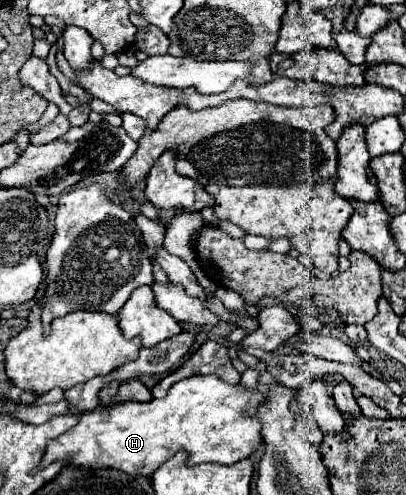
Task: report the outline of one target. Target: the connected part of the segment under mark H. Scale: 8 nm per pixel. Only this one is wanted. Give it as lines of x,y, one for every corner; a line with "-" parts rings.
192,375
172,385
164,399
148,403
126,401
108,409
84,411
74,429
50,441
42,465
68,457
78,467
116,467
130,475
152,475
178,449
186,449
190,463
234,465
250,457
262,445
262,421
258,409
266,403
266,389
248,389
242,383
226,383
216,375

